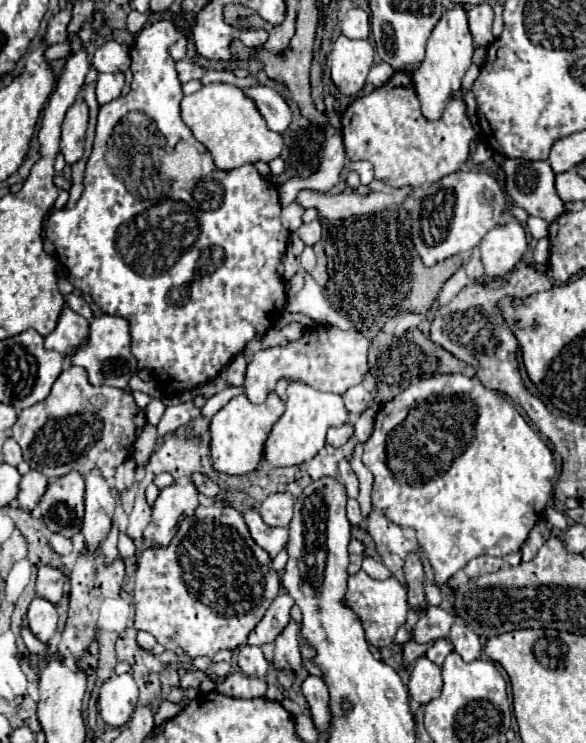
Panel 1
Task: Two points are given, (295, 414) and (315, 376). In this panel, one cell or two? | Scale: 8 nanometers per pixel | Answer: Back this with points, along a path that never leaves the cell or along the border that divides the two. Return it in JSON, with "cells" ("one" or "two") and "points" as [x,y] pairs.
{"cells":"two","points":[[290,381],[303,383],[307,386],[311,386],[311,388],[322,390],[323,392],[334,392],[335,394],[342,395]]}

